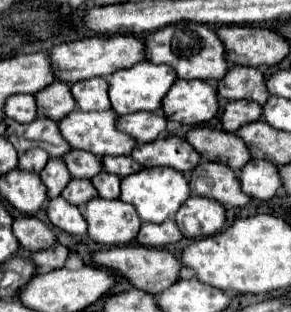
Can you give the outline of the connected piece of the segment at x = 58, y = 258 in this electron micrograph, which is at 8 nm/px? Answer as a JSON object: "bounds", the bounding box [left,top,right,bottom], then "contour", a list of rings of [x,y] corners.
{"bounds":[32,244,70,268],"contour":[[[54,244],[54,248],[48,248],[48,250],[42,250],[42,252],[36,252],[32,256],[32,260],[40,266],[40,268],[62,268],[66,258],[68,258],[70,250],[64,246],[64,244]]]}

